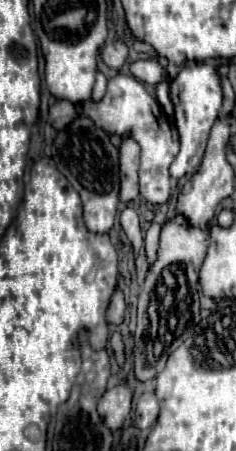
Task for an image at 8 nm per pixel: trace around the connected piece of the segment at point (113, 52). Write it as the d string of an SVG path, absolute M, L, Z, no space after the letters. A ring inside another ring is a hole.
M117 42L117 48L115 44L105 44L101 48L101 60L109 66L109 68L121 68L125 64L125 58L127 58L127 46Z

